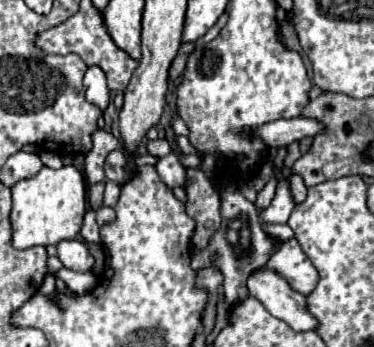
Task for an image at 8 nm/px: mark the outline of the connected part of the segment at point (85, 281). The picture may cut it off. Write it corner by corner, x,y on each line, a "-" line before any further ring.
63,267
61,271
57,271
57,277
63,279
65,285
67,285
71,291
79,293
79,295
89,293
89,291
95,287
95,283
97,283
97,277
95,277
95,275
91,277
91,271
79,273
79,271
71,271
71,269
65,269
65,267

